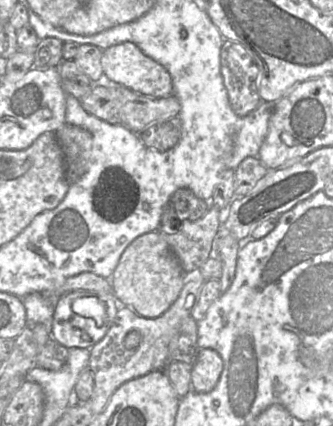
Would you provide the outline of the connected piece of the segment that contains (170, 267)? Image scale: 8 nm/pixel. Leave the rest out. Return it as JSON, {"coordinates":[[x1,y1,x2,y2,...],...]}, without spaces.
{"coordinates":[[158,231,137,237,122,253,111,277,111,286,120,305,125,305,138,315,156,318,162,315,178,298,188,274,185,273,178,259]]}

